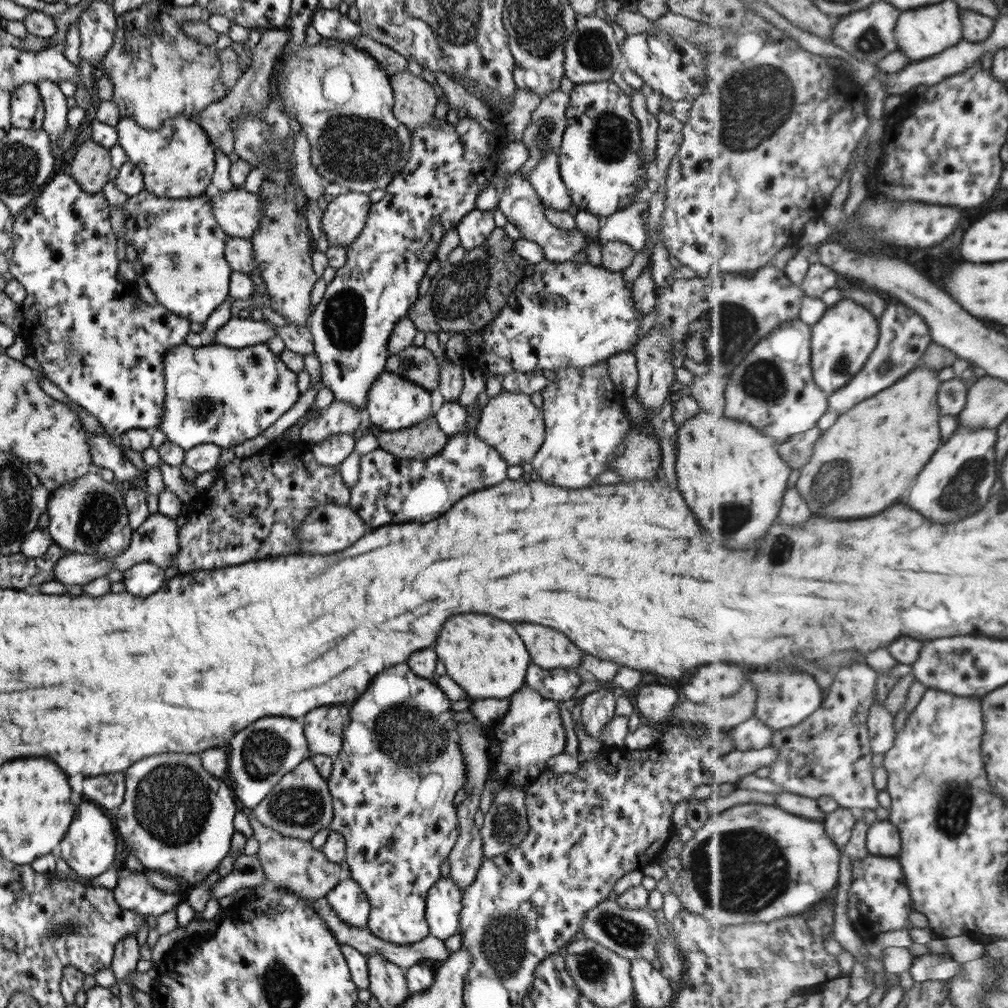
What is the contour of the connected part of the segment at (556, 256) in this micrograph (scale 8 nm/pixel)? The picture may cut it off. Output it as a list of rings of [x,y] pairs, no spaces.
[[[518,171],[510,174],[510,178],[506,178],[506,188],[500,194],[497,208],[502,210],[508,222],[511,222],[520,230],[522,238],[532,240],[542,248],[544,260],[548,260],[550,263],[572,261],[578,252],[584,251],[588,247],[587,236],[577,228],[572,230],[559,229],[548,222],[545,217],[545,207],[542,205],[539,196],[530,185],[529,180],[524,180],[518,174]]]

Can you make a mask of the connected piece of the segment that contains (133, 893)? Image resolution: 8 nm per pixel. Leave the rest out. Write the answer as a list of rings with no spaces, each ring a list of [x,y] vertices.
[[[146,869],[142,872],[121,872],[113,893],[116,902],[124,910],[158,917],[164,912],[176,910],[185,900],[182,894],[168,894],[154,888],[147,881]]]

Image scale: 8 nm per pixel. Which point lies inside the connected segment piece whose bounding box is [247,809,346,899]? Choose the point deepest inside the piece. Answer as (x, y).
(294, 863)

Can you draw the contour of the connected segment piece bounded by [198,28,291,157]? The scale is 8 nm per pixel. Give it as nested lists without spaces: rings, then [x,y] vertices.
[[[268,28],[268,32],[262,34],[262,40],[253,48],[251,65],[244,69],[243,75],[239,77],[231,91],[218,102],[210,104],[202,113],[200,113],[199,126],[206,131],[206,136],[213,146],[220,148],[226,156],[234,151],[234,140],[231,138],[230,120],[240,116],[242,113],[260,114],[267,110],[269,105],[269,80],[275,66],[277,57],[291,40],[291,33],[288,36],[281,29]]]

